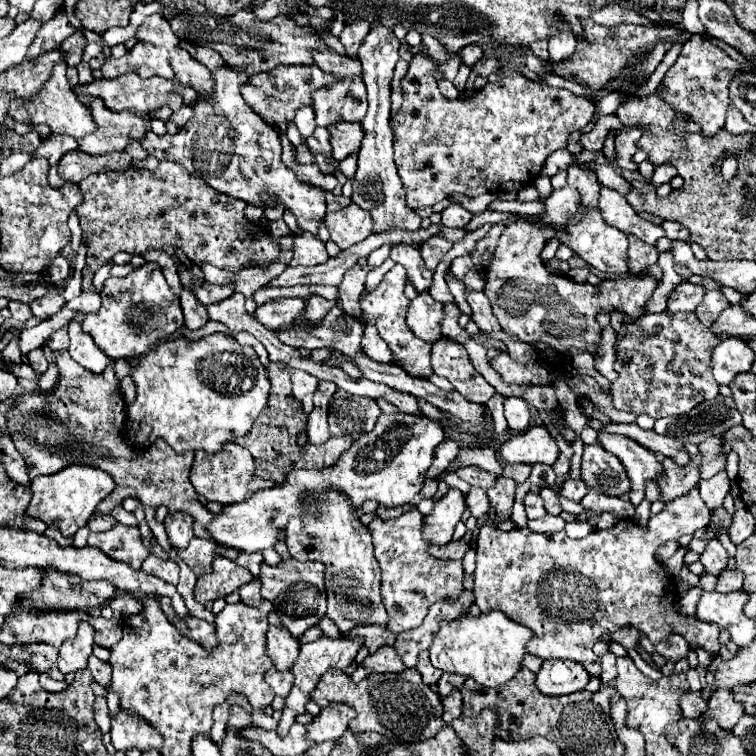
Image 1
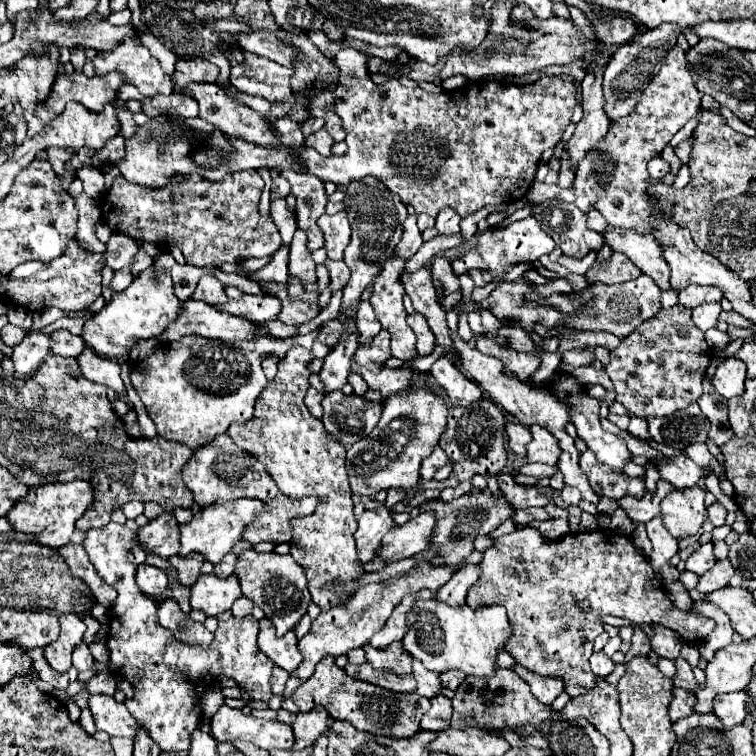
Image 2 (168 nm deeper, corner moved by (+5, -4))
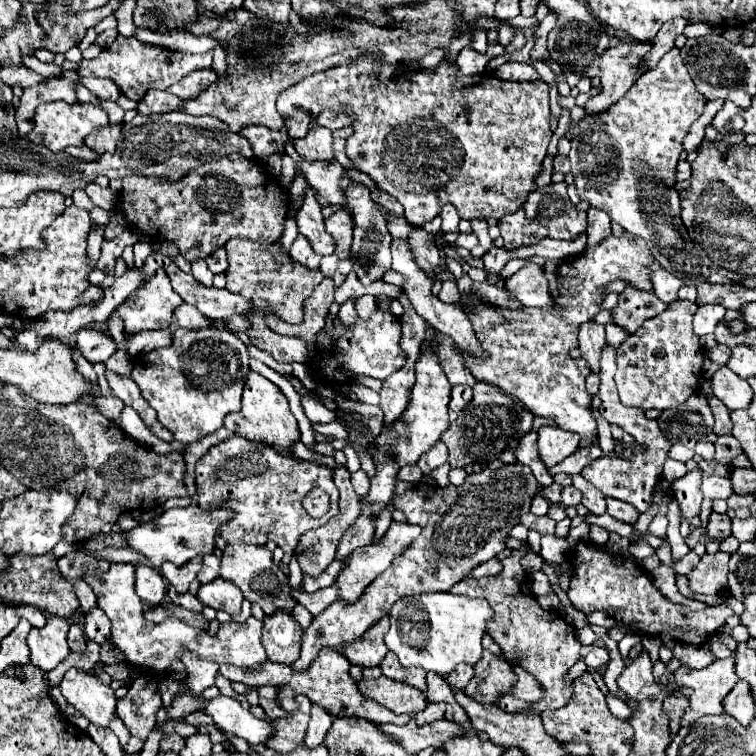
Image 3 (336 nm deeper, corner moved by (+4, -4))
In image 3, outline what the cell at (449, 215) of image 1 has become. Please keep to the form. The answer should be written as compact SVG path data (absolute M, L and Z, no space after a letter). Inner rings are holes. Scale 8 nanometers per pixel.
M450 204L440 212L440 218L442 218L442 232L458 232L458 212L456 208L452 208Z

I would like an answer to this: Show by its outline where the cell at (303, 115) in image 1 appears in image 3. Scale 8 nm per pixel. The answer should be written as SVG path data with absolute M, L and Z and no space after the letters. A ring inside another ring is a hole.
M252 126L244 128L242 136L246 136L254 148L256 158L268 158L274 152L284 152L284 146L292 142L290 134L286 130L270 130L264 126Z

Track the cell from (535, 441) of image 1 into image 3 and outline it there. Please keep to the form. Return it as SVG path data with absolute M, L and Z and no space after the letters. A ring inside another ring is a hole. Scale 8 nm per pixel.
M544 426L538 430L538 452L540 460L550 468L562 462L566 456L574 454L578 450L580 436L574 432L564 432L560 428Z

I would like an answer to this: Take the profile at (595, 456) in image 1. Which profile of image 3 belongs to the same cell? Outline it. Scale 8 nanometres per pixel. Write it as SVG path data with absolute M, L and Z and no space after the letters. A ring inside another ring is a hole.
M604 346L602 350L602 360L600 360L600 414L610 422L610 424L619 425L624 432L634 436L636 442L646 446L646 452L636 452L630 460L624 458L610 458L610 456L600 456L596 460L592 460L584 470L582 476L586 476L586 480L590 484L594 484L604 496L616 498L616 500L624 500L632 506L638 508L638 512L646 512L650 502L652 502L652 494L660 482L662 476L662 466L668 458L668 450L670 450L670 442L662 436L656 420L648 420L644 416L644 412L624 406L618 398L616 392L616 384L614 384L614 374L616 374L616 348L612 346Z

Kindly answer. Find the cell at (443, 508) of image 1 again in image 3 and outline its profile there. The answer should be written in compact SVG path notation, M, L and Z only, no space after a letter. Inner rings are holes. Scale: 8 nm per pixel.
M392 522L390 528L386 530L386 534L378 540L378 542L372 542L364 548L356 548L356 552L352 552L348 558L346 558L346 568L338 574L338 586L340 586L340 598L348 598L348 602L352 600L358 600L358 596L364 592L364 588L376 578L380 576L396 556L400 556L408 544L412 544L418 536L420 536L422 528L416 526L416 524L408 524L408 522Z

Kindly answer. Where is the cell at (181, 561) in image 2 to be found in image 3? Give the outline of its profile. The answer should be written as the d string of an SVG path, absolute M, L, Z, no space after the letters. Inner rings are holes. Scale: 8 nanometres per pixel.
M196 556L196 558L188 560L188 564L182 564L182 566L176 566L172 562L164 562L160 572L176 588L178 594L184 594L184 592L188 592L188 586L196 578L200 568L202 568L202 556Z

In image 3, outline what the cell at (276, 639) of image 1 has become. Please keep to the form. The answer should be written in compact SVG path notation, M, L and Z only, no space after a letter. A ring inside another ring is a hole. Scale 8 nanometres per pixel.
M286 612L264 616L262 646L268 654L268 660L292 666L300 658L300 642L302 628L292 616Z

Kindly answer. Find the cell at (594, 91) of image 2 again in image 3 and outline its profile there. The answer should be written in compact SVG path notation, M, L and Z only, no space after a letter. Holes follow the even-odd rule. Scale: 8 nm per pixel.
M622 42L614 48L608 48L600 56L600 92L592 96L584 106L584 116L596 116L614 106L620 96L636 80L636 68L642 64L642 56L648 52L650 44L644 42Z

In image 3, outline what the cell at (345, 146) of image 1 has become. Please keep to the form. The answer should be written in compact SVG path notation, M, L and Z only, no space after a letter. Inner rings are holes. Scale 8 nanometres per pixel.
M314 128L304 138L294 140L294 148L308 160L332 160L332 132L328 128Z

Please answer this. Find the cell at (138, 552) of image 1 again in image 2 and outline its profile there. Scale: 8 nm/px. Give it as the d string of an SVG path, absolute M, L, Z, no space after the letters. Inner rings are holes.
M109 522L103 528L89 530L83 548L95 566L97 574L117 590L117 600L111 606L111 618L109 618L109 668L115 676L127 678L133 688L135 696L131 700L125 700L125 706L133 714L135 720L143 722L149 730L149 736L159 744L161 750L187 750L189 748L189 736L201 722L201 696L205 690L213 684L217 676L231 676L239 684L241 690L247 690L253 700L269 700L271 698L271 686L269 676L273 670L273 662L259 650L257 646L257 634L259 634L259 622L249 614L245 618L229 618L227 621L220 621L215 631L215 638L211 646L203 648L199 644L187 644L179 642L171 630L163 628L157 622L157 604L139 592L139 586L135 584L135 570L139 564L145 562L145 552L139 548L139 542L135 540L135 532L131 532L125 526L119 526L115 522Z

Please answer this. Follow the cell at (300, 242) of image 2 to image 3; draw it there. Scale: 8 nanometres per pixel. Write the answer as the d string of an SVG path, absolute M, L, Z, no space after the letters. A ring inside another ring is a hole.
M298 234L298 238L294 240L292 248L290 248L290 258L298 264L304 264L308 268L318 268L320 266L320 256L312 252L312 246L308 242L306 236Z

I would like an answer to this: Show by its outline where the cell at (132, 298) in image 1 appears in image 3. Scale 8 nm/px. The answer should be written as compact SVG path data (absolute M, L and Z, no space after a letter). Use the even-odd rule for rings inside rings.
M156 272L116 312L124 322L124 334L138 334L142 330L168 328L172 312L180 304L182 300L172 290L166 272Z

